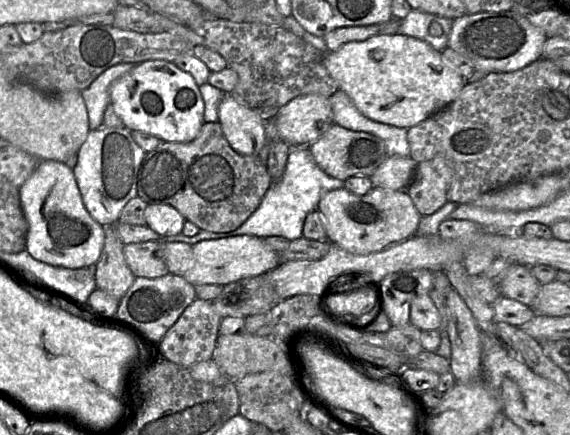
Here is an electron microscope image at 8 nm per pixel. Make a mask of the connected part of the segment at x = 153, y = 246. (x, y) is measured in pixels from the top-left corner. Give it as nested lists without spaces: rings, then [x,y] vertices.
[[[162,240],[124,244],[126,263],[135,277],[156,278],[169,273],[166,263],[157,255]]]

